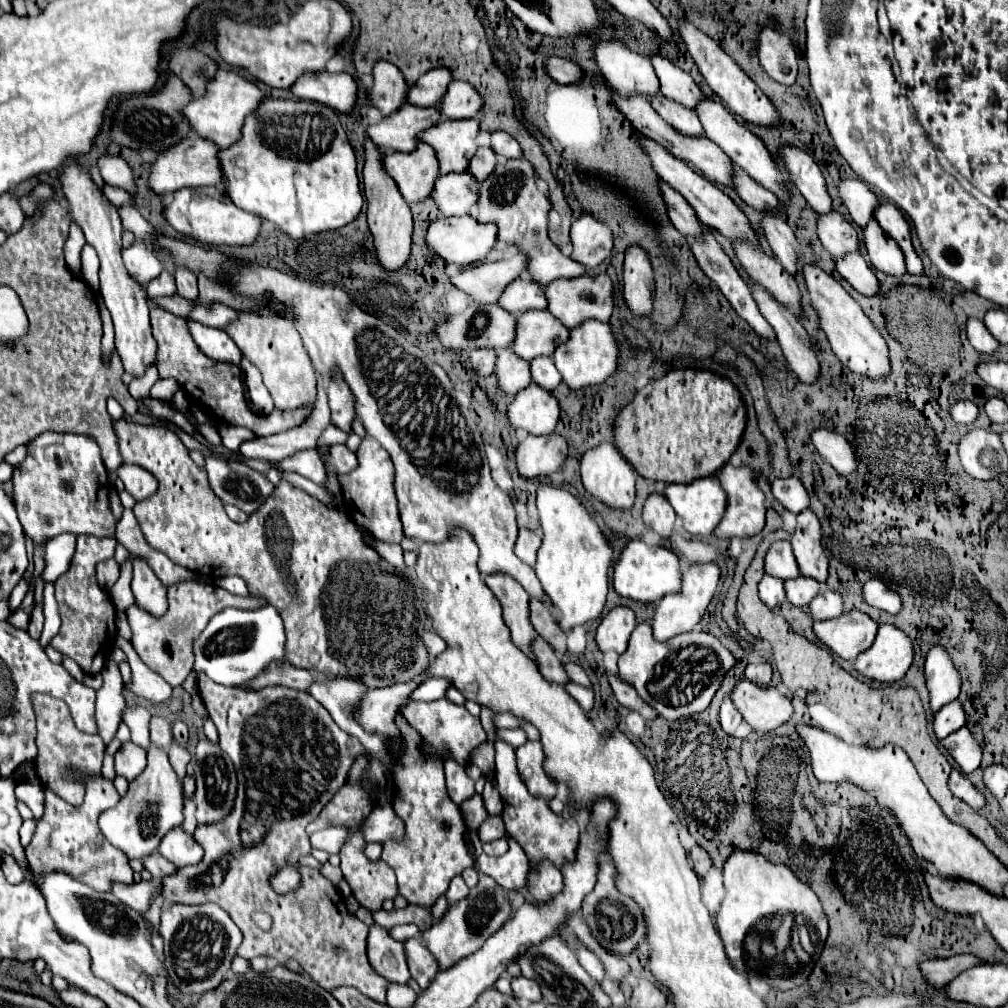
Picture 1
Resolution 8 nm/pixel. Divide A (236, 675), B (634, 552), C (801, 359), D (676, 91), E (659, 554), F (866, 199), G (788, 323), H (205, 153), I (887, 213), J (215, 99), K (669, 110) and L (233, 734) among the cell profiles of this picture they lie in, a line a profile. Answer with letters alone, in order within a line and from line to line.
A
B E
C G
D
F
H
I
J
K
L

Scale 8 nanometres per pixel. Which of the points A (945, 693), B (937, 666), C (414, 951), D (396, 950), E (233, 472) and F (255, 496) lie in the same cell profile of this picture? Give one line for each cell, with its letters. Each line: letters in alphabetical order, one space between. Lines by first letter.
A B
C
D
E F

